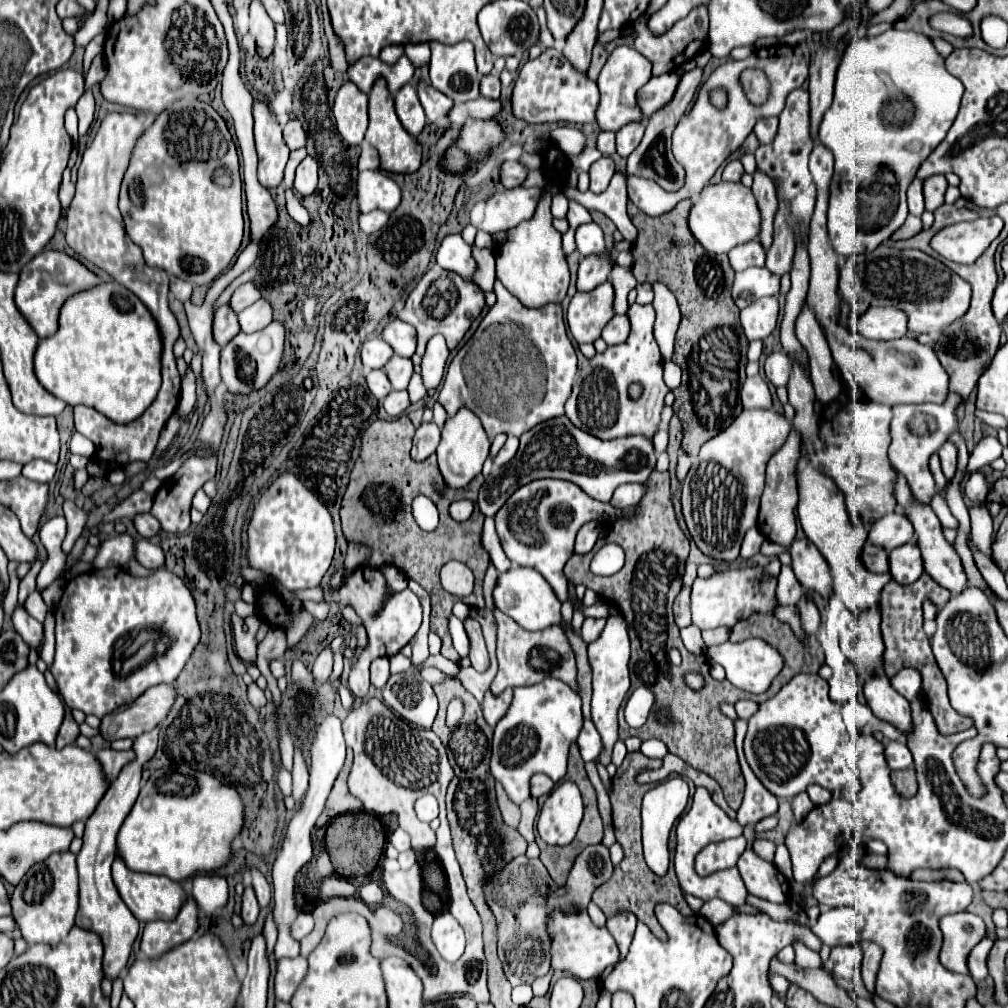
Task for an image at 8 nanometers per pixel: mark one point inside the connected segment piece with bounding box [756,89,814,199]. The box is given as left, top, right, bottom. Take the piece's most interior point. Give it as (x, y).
(788, 153)

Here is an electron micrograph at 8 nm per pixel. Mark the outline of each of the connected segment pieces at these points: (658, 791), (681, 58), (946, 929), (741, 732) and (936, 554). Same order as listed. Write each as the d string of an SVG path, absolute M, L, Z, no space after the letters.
M682 777L666 779L652 787L644 795L642 803L642 843L644 843L644 857L648 867L656 875L664 875L668 871L668 835L676 819L682 815L688 803L688 783Z
M706 7L694 9L686 19L678 21L674 27L670 27L662 35L653 35L649 31L647 27L649 17L650 15L645 13L634 23L636 34L634 47L652 63L652 75L676 71L684 61L690 61L696 53L700 53L706 47L706 41L708 41L708 11L706 11Z
M970 911L944 915L940 919L940 929L944 933L940 963L952 973L970 975L968 955L986 937L986 925L982 917Z
M738 719L736 721L736 749L738 749L744 779L746 779L746 793L744 793L744 801L738 809L736 819L740 821L740 825L754 825L760 819L774 815L778 811L778 799L760 783L760 779L756 779L754 771L750 769L744 757L744 747L742 747L744 737L746 737L746 721Z
M896 471L896 501L904 511L908 511L908 519L912 521L912 525L916 529L916 539L918 539L922 559L924 559L924 571L938 585L950 589L950 593L960 593L966 587L966 575L964 575L960 557L956 555L954 547L944 539L942 525L940 525L938 517L934 515L934 511L930 507L912 507L912 495L908 495L908 483L904 483L904 477L900 475L900 471Z

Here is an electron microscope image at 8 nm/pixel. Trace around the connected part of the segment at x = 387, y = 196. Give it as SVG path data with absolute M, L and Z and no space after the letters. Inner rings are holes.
M362 171L358 175L358 205L362 213L374 209L394 211L402 201L402 191L396 181L392 181L382 171Z

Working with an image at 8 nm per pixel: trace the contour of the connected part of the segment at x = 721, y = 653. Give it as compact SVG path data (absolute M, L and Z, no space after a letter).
M746 639L742 643L722 643L708 649L708 661L720 663L734 685L772 683L782 669L782 657L762 639Z

